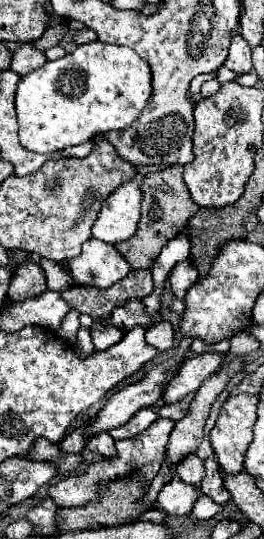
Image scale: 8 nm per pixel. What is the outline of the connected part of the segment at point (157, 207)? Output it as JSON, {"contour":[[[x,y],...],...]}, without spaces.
{"contour":[[[171,165],[155,173],[147,173],[141,183],[143,201],[141,201],[141,221],[137,233],[115,245],[115,249],[127,259],[127,263],[133,269],[149,269],[159,255],[159,251],[187,225],[187,217],[193,217],[195,211],[199,211],[199,205],[195,205],[187,193],[187,185],[183,181],[183,167]]]}

